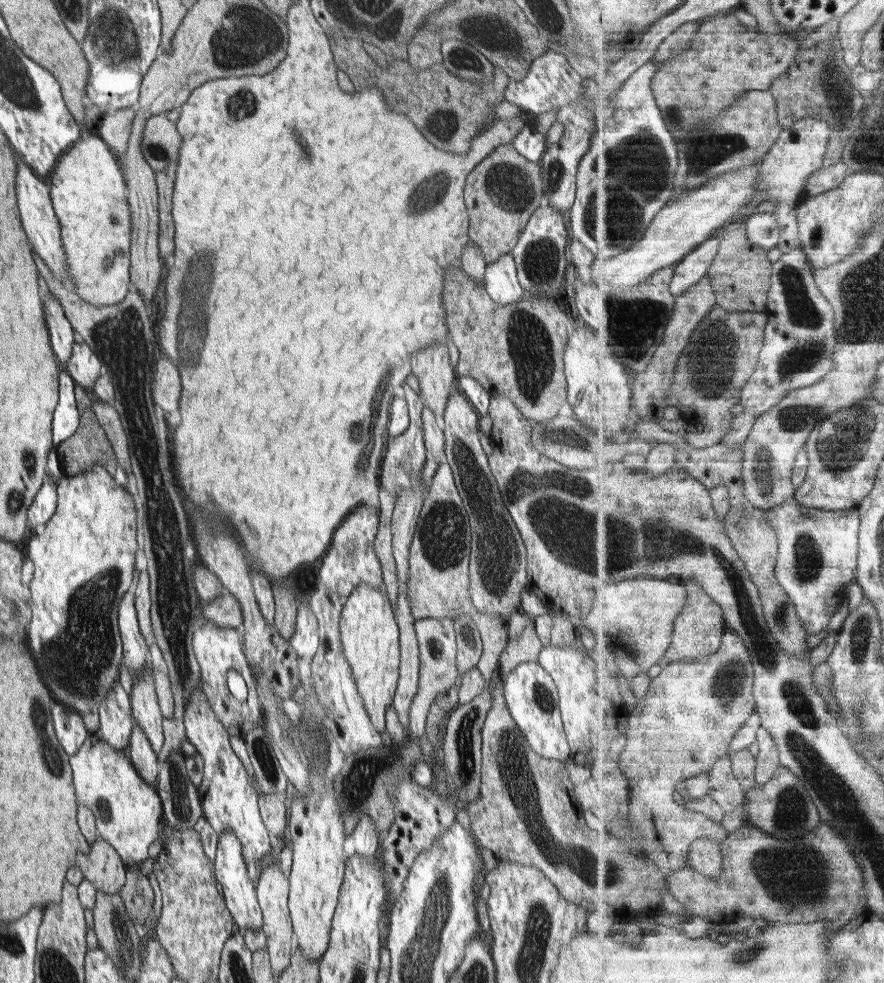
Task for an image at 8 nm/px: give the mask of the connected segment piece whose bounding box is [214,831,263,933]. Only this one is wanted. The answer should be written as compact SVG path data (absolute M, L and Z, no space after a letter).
M227 831L222 835L218 835L217 850L214 852L215 860L215 876L217 881L222 885L223 898L226 908L230 910L233 922L238 924L239 933L244 930L258 930L263 926L262 910L260 908L256 888L250 877L248 870L243 862L244 856L238 838L231 831Z

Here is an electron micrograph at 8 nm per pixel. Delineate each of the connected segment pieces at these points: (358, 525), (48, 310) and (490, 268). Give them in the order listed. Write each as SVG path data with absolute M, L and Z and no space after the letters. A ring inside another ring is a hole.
M360 505L334 531L332 542L322 556L318 581L326 584L332 592L338 594L343 600L346 600L352 590L356 590L360 584L368 584L374 588L385 586L382 579L380 558L374 553L378 524L380 524L378 509L374 505Z
M42 286L42 295L44 297L44 314L46 327L49 333L51 348L58 367L65 368L65 364L70 359L72 346L75 342L73 339L74 330L64 315L64 310L56 296L48 291L46 286Z
M504 253L494 263L487 263L483 280L486 292L496 304L516 303L525 296L511 253Z

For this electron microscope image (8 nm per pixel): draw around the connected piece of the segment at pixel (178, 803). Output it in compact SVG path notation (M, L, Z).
M172 750L159 765L155 786L162 803L162 815L170 827L179 830L193 828L200 817L198 800L188 800L186 765L183 750Z

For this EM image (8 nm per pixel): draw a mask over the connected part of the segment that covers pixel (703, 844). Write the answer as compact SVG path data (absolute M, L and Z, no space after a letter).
M710 838L694 842L689 866L694 866L700 874L719 878L725 870L724 846Z

